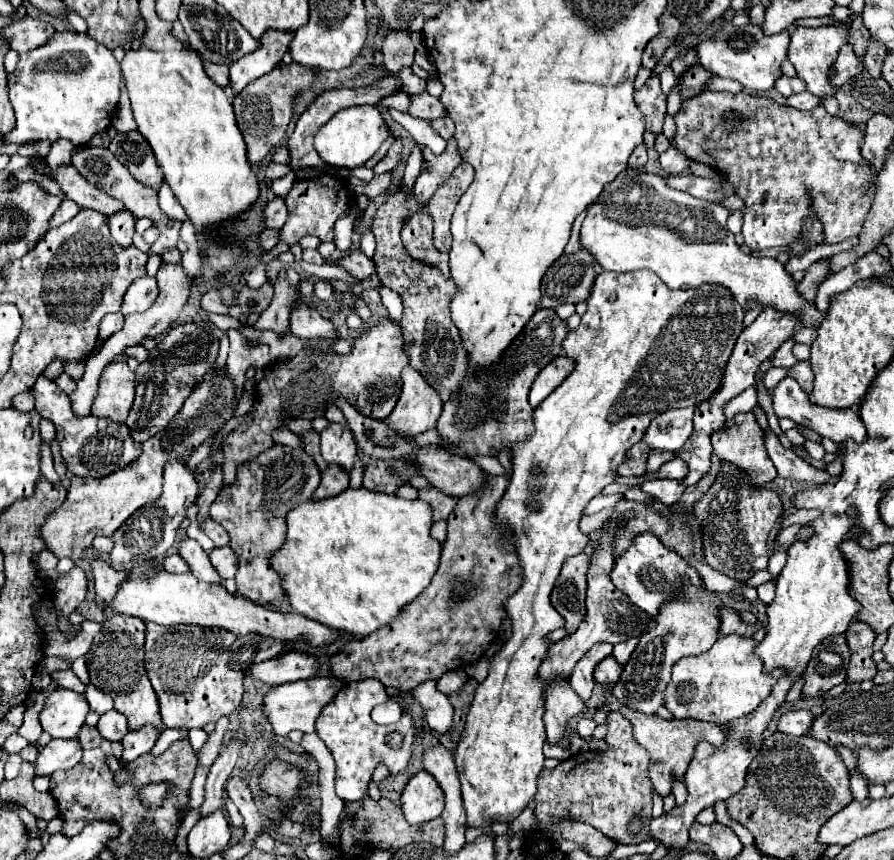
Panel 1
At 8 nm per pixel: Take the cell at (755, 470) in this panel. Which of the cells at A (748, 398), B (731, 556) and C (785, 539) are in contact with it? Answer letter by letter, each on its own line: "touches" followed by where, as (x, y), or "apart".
A: touches (739, 413)
B: touches (744, 472)
C: apart

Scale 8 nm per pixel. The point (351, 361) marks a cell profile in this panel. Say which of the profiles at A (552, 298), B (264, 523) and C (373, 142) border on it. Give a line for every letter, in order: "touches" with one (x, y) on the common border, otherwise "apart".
A: apart
B: touches (248, 461)
C: apart

